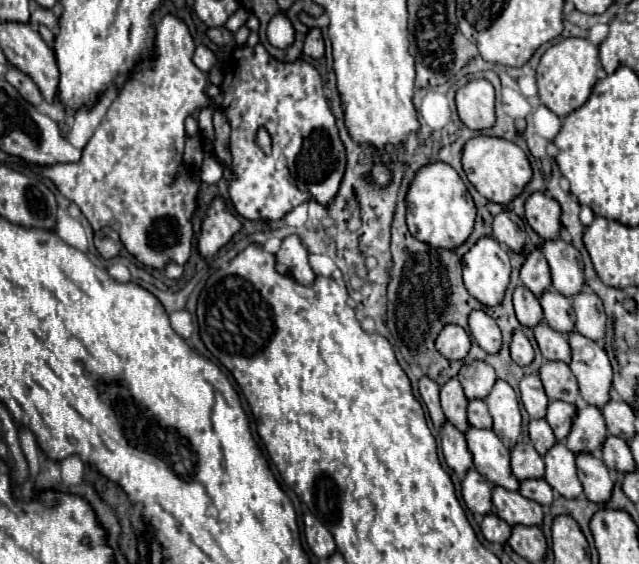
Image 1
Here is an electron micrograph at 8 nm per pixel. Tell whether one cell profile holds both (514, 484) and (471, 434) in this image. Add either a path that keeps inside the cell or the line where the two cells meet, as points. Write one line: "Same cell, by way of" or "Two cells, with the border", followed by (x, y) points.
Same cell, by way of (503, 478), (483, 438)

